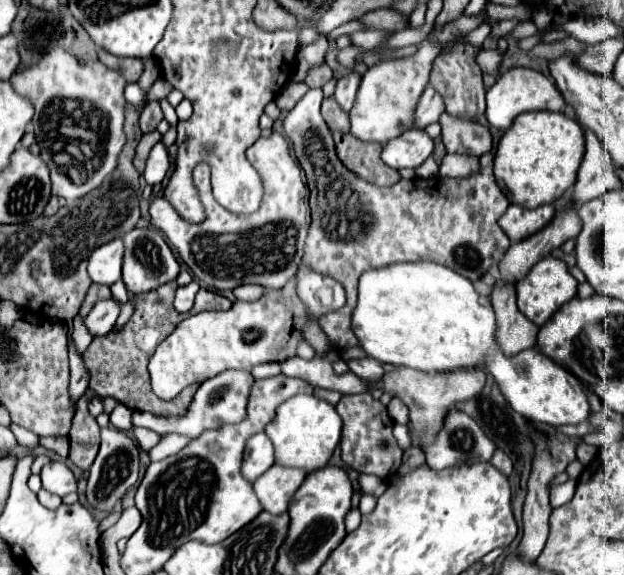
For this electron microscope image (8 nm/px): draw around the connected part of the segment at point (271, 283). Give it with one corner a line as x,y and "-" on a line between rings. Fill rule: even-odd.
273,133
269,139
257,139
247,149
249,161
255,161
257,171
263,175
265,197
263,207
253,215
235,215
221,207
211,193
211,167
199,163
193,171
195,185
207,207
205,223
189,227
163,195
153,197
149,213
151,223
161,229
173,247
179,251
191,273
215,289
235,289
245,283
259,283
267,289
281,289
297,273
305,255
305,239
309,229
309,189
303,183
301,167
289,155
287,141

